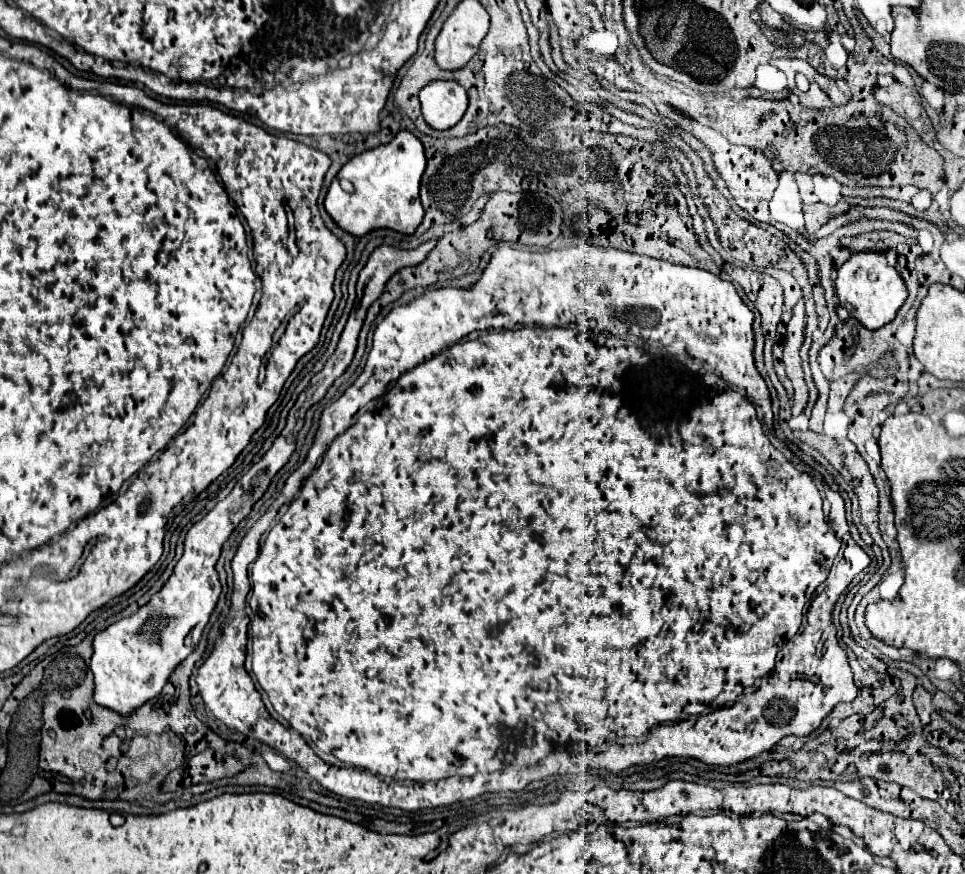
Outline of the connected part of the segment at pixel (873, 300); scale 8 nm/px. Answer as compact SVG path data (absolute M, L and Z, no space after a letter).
M881 252L851 254L851 258L837 270L835 292L837 292L839 304L847 308L849 314L869 330L877 330L887 322L891 322L907 298L905 280L895 268L887 266L887 260Z

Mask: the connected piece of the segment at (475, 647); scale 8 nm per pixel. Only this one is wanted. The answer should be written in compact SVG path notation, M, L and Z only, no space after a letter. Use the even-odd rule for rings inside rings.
M501 244L501 246L499 246L499 248L497 248L497 250L495 250L495 252L493 252L493 258L491 258L491 262L489 262L489 266L487 266L487 268L485 268L485 270L483 270L483 276L481 276L481 278L479 278L479 280L477 280L477 282L475 282L475 284L473 284L473 286L471 286L471 288L467 288L467 290L466 290L466 289L465 289L465 288L434 288L434 287L432 287L432 288L429 288L429 290L427 290L427 292L425 292L425 294L423 294L423 296L419 296L419 298L415 298L415 300L413 300L413 302L409 302L409 304L405 304L405 306L395 306L395 308L393 308L393 310L391 310L391 312L389 312L389 314L387 314L387 316L385 316L385 318L383 318L383 322L381 322L381 324L379 324L379 326L377 326L377 328L375 328L375 336L373 336L373 348L371 348L371 352L369 352L369 360L367 360L367 364L365 364L365 368L363 368L363 374L361 374L361 376L359 376L359 378L357 378L357 380L355 380L355 384L353 384L353 386L351 386L351 388L347 388L347 390L345 390L345 394L343 394L343 396L341 396L341 398L339 398L339 400L337 400L337 402L333 402L333 404L331 404L331 406L329 406L329 408L325 408L325 410L323 410L323 414L321 414L321 422L319 422L319 428L317 428L317 436L315 436L315 442L313 442L313 446L311 446L311 450L309 450L309 454L307 454L307 458L305 458L305 462L303 462L303 464L301 464L301 466L299 466L299 468L297 468L297 470L295 470L295 472L293 472L293 474L291 474L291 476L289 476L289 478L287 478L287 482L285 482L285 486L283 486L283 492L281 492L281 494L279 494L279 498L277 498L277 500L275 500L275 502L273 502L273 504L271 504L271 508L269 508L269 510L267 510L267 512L265 512L265 514L263 514L263 516L261 516L261 518L259 518L259 520L257 520L257 522L255 522L255 526L253 526L253 528L251 528L251 530L249 530L249 532L247 532L247 534L245 534L245 538L243 538L243 540L241 540L241 544L239 544L239 548L237 548L237 554L235 554L235 558L233 558L233 560L231 560L231 568L233 568L233 576L235 576L235 588L233 588L233 596L231 596L231 610L229 610L229 614L227 614L227 618L225 618L225 624L223 624L223 628L221 628L221 634L219 634L219 636L217 636L217 640L215 640L215 648L213 648L213 652L211 652L211 654L209 654L209 658L207 658L207 660L205 660L205 662L203 662L203 664L201 664L201 666L199 666L199 670L197 670L197 686L199 686L199 690L201 690L201 692L199 692L199 694L201 694L201 698L203 698L203 702L205 702L205 708L207 708L207 710L209 710L209 712L211 712L211 714L213 714L213 716L215 716L215 718L217 718L217 720L221 720L221 722L223 722L223 724L225 724L225 726L227 726L227 728L231 728L231 730L237 730L237 732L241 732L241 734L245 734L245 736L247 736L247 738L255 738L255 740L259 740L259 742L263 742L263 744L267 744L267 746L271 746L271 748L273 748L273 750L277 750L277 752L279 752L279 754L281 754L281 756L285 756L285 758L289 758L289 760L293 760L293 762L295 762L295 764L297 764L297 766L299 766L299 768L303 768L303 770L305 770L305 774L307 774L307 776L309 776L309 778L313 778L313 780L315 780L315 782L317 782L317 784L321 784L321 786L323 786L323 788L327 788L327 790L329 790L329 792L333 792L333 794L339 794L339 796L343 796L343 798L353 798L353 800L363 800L363 802L371 802L371 804L381 804L381 806L393 806L393 808L401 808L401 810L407 810L407 812L413 812L413 810L419 810L419 808L437 808L437 806L445 806L445 804L453 804L453 802L459 802L459 800L469 800L469 799L472 799L472 798L475 798L475 797L477 797L477 796L480 796L480 795L482 795L482 794L485 794L485 793L491 793L491 792L492 792L492 793L493 793L493 792L506 792L506 791L513 791L513 792L517 792L517 790L521 790L521 788L525 788L525 786L527 786L527 784L529 784L529 782L533 782L533 780L541 780L541 778L547 778L547 776L551 776L551 774L567 774L567 772L579 772L579 770L581 770L581 768L583 768L583 770L585 770L585 768L605 768L605 770L609 770L609 772L619 772L619 770L623 770L623 768L629 768L629 766L635 766L635 764L649 764L649 762L655 762L655 760L661 760L661 758L667 758L667 756L691 756L691 758L697 758L697 760L701 760L701 762L705 762L705 764L719 764L719 766L731 766L731 764L737 764L737 762L743 762L743 760L749 760L749 758L755 758L755 756L759 756L759 754L761 754L761 752L765 752L765 750L771 750L771 748L773 748L773 746L775 746L775 744L777 744L777 742L779 742L779 740L781 740L781 738L785 738L785 736L789 736L789 734L795 734L795 736L809 736L809 734L811 734L811 732L813 732L813 730L815 730L815 728L819 728L819 724L821 724L821 722L823 722L823 718L825 718L825 716L827 716L827 714L829 714L829 712L831 712L831 710L833 710L833 708L835 708L835 704L839 704L839 702L851 702L851 700L853 700L853 698L855 698L855 696L857 696L857 686L855 686L855 682L853 682L853 672L851 672L851 668L849 668L849 662L847 662L847 654L845 654L845 650L841 650L841 646L839 646L839 644L837 644L837 636L835 636L835 626L834 626L834 624L833 624L833 620L829 620L829 618L831 618L831 610L833 610L833 606L835 606L835 603L836 603L836 602L837 602L837 600L838 600L838 598L839 598L839 595L841 595L841 594L842 594L842 592L843 592L843 590L845 590L845 588L847 588L847 584L849 584L849 582L851 582L851 580L853 580L853 576L855 576L855 574L859 574L859 572L861 572L861 570L865 570L865 568L867 568L867 566L869 566L869 564L871 564L871 558L869 558L869 556L867 556L867 554L865 554L865 552L863 552L863 548L861 548L861 546L857 546L857 542L855 542L855 540L853 540L853 538L851 538L851 534L849 534L849 526L847 526L847 519L846 519L846 510L845 510L845 506L843 506L843 498L841 498L841 494L839 494L839 492L833 492L833 490L831 490L831 488L829 488L829 486L827 486L827 484L825 484L825 486L823 486L823 488L825 488L825 498L827 498L827 502L829 502L829 504L831 504L831 514L829 514L829 517L828 517L828 519L829 519L829 522L831 522L831 528L833 528L833 530L835 530L835 532L833 532L833 530L831 530L831 528L829 528L829 524L828 524L828 521L827 521L827 519L826 519L826 518L823 518L823 510L821 510L821 496L819 496L819 492L817 492L817 486L815 486L815 484L813 484L813 480L811 480L811 476L809 476L809 474L805 474L805 472L799 472L799 470L797 470L797 468L795 468L795 466L793 466L793 464L791 464L791 462L789 462L789 460L787 460L787 458L785 458L785 456L783 456L783 454L781 454L781 452L779 452L779 450L777 450L777 448L775 448L775 446L773 446L773 444L771 444L771 440L769 440L769 438L767 438L767 436L765 436L765 432L773 432L773 430L771 430L771 428L769 428L769 430L767 430L767 428L765 428L765 426L763 426L763 424L765 424L765 426L769 426L769 424L773 424L773 412L771 412L771 398L769 398L769 390L767 390L767 384L765 384L765 380L763 380L763 378L761 378L761 374L759 374L759 372L757 372L757 368L755 368L755 360L753 360L753 312L751 312L751 310L749 310L749 308L747 308L747 306L745 306L745 302L743 302L743 300L741 300L741 298L739 298L739 294L737 294L737 290L735 290L735 286L733 286L733 284L731 284L731 282L725 282L725 280L721 280L721 278L719 278L719 276L715 276L715 274L709 274L709 272L705 272L705 270L699 270L699 268L689 268L689 266L679 266L679 264L671 264L671 262L665 262L665 260L657 260L657 258L649 258L649 256L639 256L639 254L633 254L633 252L625 252L625 250L619 250L619 248L599 248L599 246L591 246L591 244L581 244L581 246L573 246L573 248L563 248L563 250L543 250L543 252L529 252L529 250L517 250L517 248L511 248L511 246L505 246L505 244ZM495 290L499 290L499 292L501 292L501 290L511 290L511 296L513 296L513 298L511 298L511 300L501 300L501 296L499 296L499 300L495 300ZM625 334L631 334L631 336L637 336L637 340L623 340L623 338L617 338L617 336L625 336ZM369 400L375 400L375 404L373 404L373 408L369 408L369 410L367 410L367 412L365 412L365 414L363 414L363 416L359 416L359 418L357 418L357 422L355 422L355 424L353 424L353 416L355 416L355 414L357 414L357 410L359 410L359 408L361 408L361 406L365 406L365 404L367 404L367 402L369 402ZM755 406L757 406L757 408L759 408L759 412L761 412L761 414L763 414L763 422L761 422L761 418L759 418L759 416L757 416L757 408L755 408ZM339 422L347 422L347 428L349 428L349 424L353 424L353 426L351 426L351 428L349 428L349 430L347 430L347 432L345 432L345 428L343 428L343 430L341 430L341 432L343 432L343 434L341 434L341 432L339 432ZM321 454L323 454L323 460L321 460L321 466L319 466L319 468L315 468L315 464L317 464L317 460L319 460L319 456L321 456ZM283 504L289 504L289 508L287 508L287 512L285 512L285 514L283 514L283 516L281 516L281 520L279 520L279 522L277 522L277 524L275 524L275 526L273 526L273 528L271 528L271 530L269 530L269 534L267 534L267 540L265 540L265 544L263 544L263 546L261 546L261 552L259 552L259 540L261 540L261 536L263 536L263 534L265 534L265 532L267 532L267 528L269 528L269 524L271 524L271 522L273 522L273 518L275 518L275 516L277 516L277 510L279 510L279 508L281 508L281 506L283 506ZM253 560L255 560L255 561L254 561L254 563L253 563L253 565L252 565L252 568L251 568L251 582L252 582L252 588L251 588L251 602L249 602L249 604L251 604L251 610L253 610L253 620L251 620L251 642L252 642L252 650L251 650L251 660L252 660L252 672L253 672L253 674L254 674L254 675L255 675L255 678L257 678L257 682L259 682L259 686L261 686L261 688L263 688L263 690L265 690L265 692L267 692L267 696L269 696L269 702L271 702L271 704L273 704L273 708L275 708L275 712L277 712L277 714L279 714L279 716L281 716L281 718L283 718L283 720L285 720L285 722L287 722L287 724L289 724L289 726L291 726L291 728L293 728L293 730L295 730L295 732L293 732L293 730L289 730L289 728L283 728L283 726L281 726L281 724L279 724L279 722L277 722L277 720L275 720L275 718L273 718L273 716L271 716L271 714L269 714L269 712L267 712L267 708L265 708L265 704L263 704L263 700L261 700L261 694L259 694L259 692L257 692L257 690L255 690L255 686L253 686L253 682L251 682L251 678L249 678L249 674L247 674L247 672L245 672L245 666L243 666L243 664L245 664L245 654L247 654L247 626L249 626L249 618L247 618L247 616L245 616L245 598L247 598L247 592L249 592L249 570L247 570L247 568L249 568L249 564L251 564L251 562L253 562ZM821 582L824 582L824 585L825 585L825 586L824 586L824 589L823 589L823 591L822 591L822 592L821 592L821 593L820 593L820 594L818 594L818 595L817 595L817 596L819 596L819 597L816 597L816 598L814 598L814 599L812 599L812 600L811 600L811 602L810 602L810 606L809 606L809 608L808 608L808 611L807 611L807 614L806 614L806 617L807 617L807 622L809 622L809 624L805 624L805 626L803 626L803 628L801 628L801 614L803 614L803 608L805 608L805 604L807 604L807 602L809 602L809 598L811 598L811 594L813 594L813 592L815 592L815 588L817 588L817 586L819 586L819 584L821 584ZM623 730L625 730L625 746L623 746L623 754L619 754L619 742L621 742L621 740L619 740L619 736L621 736L621 732L623 732ZM309 746L315 746L315 748L319 748L319 750L321 750L321 752L325 752L325 754L333 754L333 756L335 756L335 758L339 758L339 760L341 760L341 762L345 762L345 764L347 764L347 766L331 766L331 764L327 764L327 762L323 762L323 760L321 760L321 758L317 758L317 754L315 754L315 752L313 752L313 750L311 750L311 748L309 748Z

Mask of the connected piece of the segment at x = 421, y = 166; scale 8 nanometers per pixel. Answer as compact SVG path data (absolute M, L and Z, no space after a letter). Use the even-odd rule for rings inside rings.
M399 130L397 136L389 144L381 144L373 150L365 150L359 156L353 156L353 160L349 160L339 170L337 178L331 182L329 192L325 196L325 210L343 230L351 232L353 236L363 236L375 228L391 228L391 230L397 230L403 234L413 234L425 214L423 206L419 202L419 182L421 182L423 172L425 172L425 152L423 152L421 140L415 134L411 134L409 130ZM339 178L349 180L355 190L345 192L339 186Z

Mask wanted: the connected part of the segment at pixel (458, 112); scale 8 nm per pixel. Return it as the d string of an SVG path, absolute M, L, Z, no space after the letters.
M433 80L419 92L421 112L435 130L455 126L467 110L467 92L455 80Z

